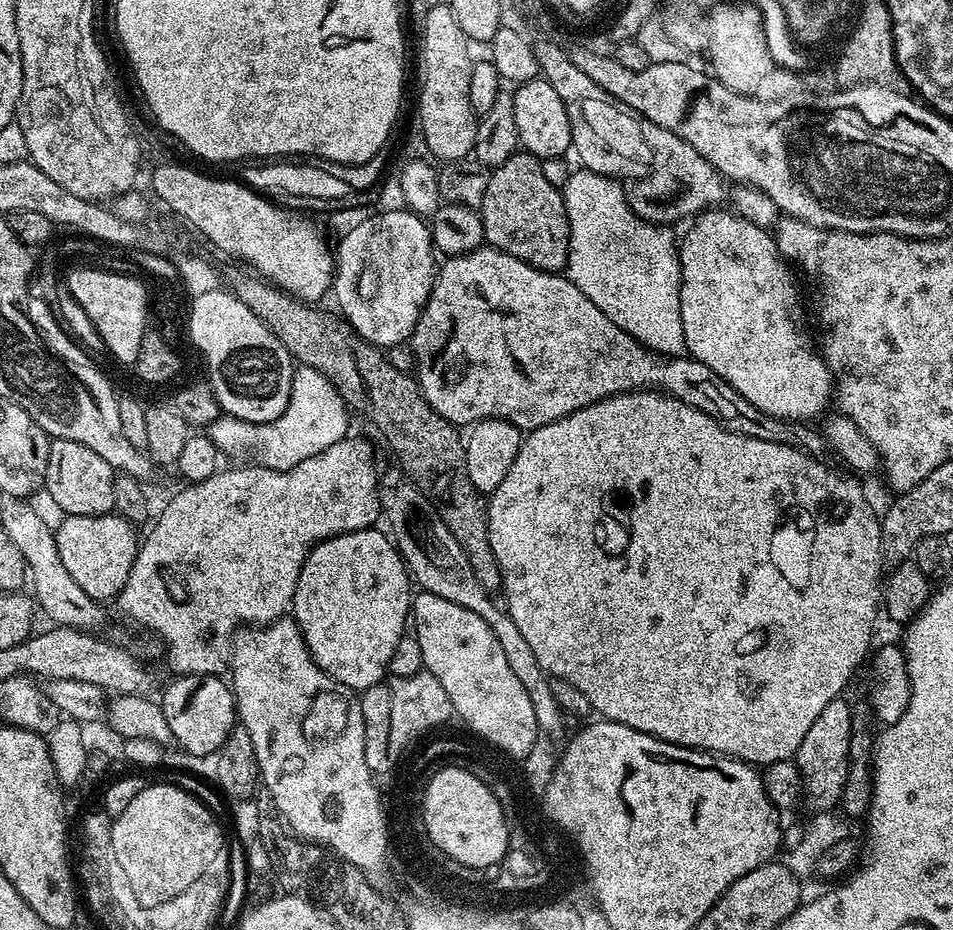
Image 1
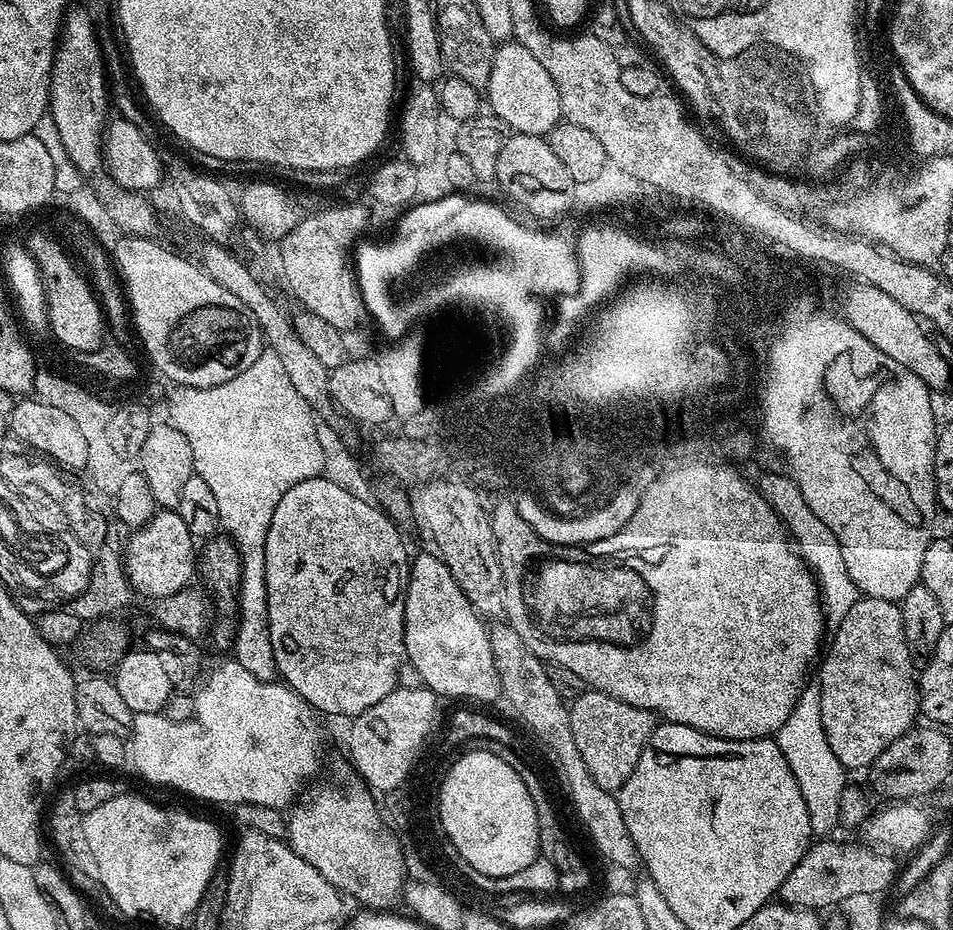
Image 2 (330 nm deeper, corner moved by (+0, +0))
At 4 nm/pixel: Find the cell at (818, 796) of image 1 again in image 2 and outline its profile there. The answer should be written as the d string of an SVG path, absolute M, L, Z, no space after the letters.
M864 596L854 602L850 614L846 614L846 618L835 625L833 632L836 633L832 636L832 645L829 648L827 645L818 664L822 726L826 730L830 750L838 754L838 762L842 762L846 770L867 769L876 761L878 754L890 746L890 742L902 738L902 734L906 734L917 723L918 672L912 669L914 657L906 642L897 601Z

